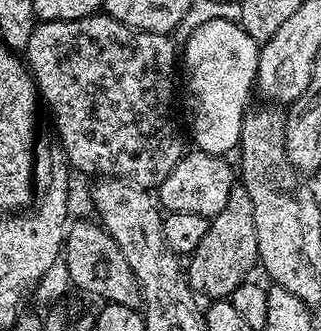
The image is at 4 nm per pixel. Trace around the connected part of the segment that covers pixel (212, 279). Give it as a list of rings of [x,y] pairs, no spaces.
[[[237,183],[232,186],[226,207],[209,220],[206,235],[202,235],[202,243],[198,243],[190,255],[186,265],[188,283],[193,293],[201,298],[231,298],[233,291],[242,282],[249,280],[251,273],[248,272],[257,268],[259,259],[258,235],[254,231],[254,206],[250,204],[250,195],[244,184]]]

